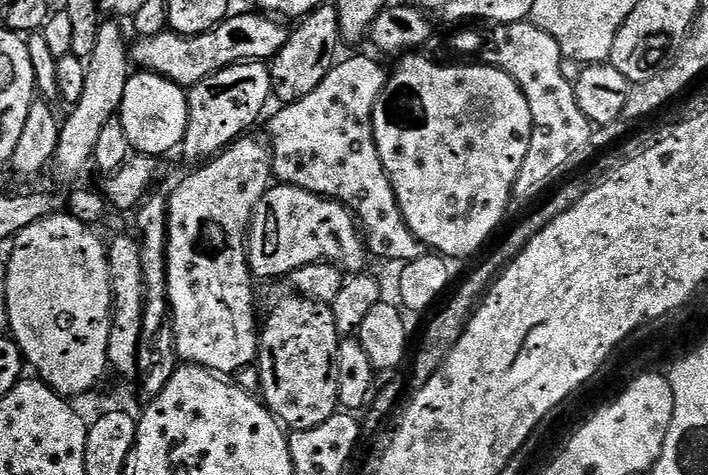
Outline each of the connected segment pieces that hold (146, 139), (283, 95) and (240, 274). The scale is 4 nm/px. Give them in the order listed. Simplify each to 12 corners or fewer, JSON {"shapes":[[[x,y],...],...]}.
{"shapes":[[[157,72],[129,77],[118,118],[135,153],[183,143],[185,89]],[[335,7],[315,8],[270,61],[281,105],[306,98],[341,47]],[[229,144],[168,196],[176,352],[260,351],[245,248],[272,153]]]}

